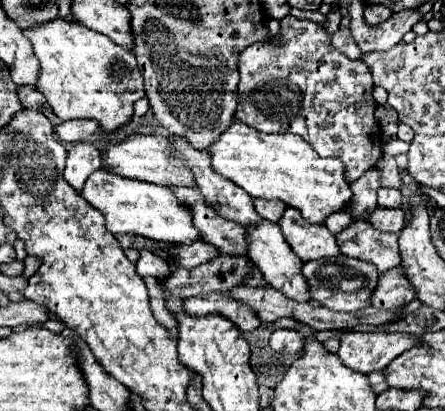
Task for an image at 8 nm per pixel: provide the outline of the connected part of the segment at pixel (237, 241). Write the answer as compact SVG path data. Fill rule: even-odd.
M175 187L173 193L193 209L193 223L203 233L207 243L215 245L219 253L225 255L247 255L247 227L235 225L235 221L227 221L219 217L211 205L199 201L191 205L191 189L189 187Z

